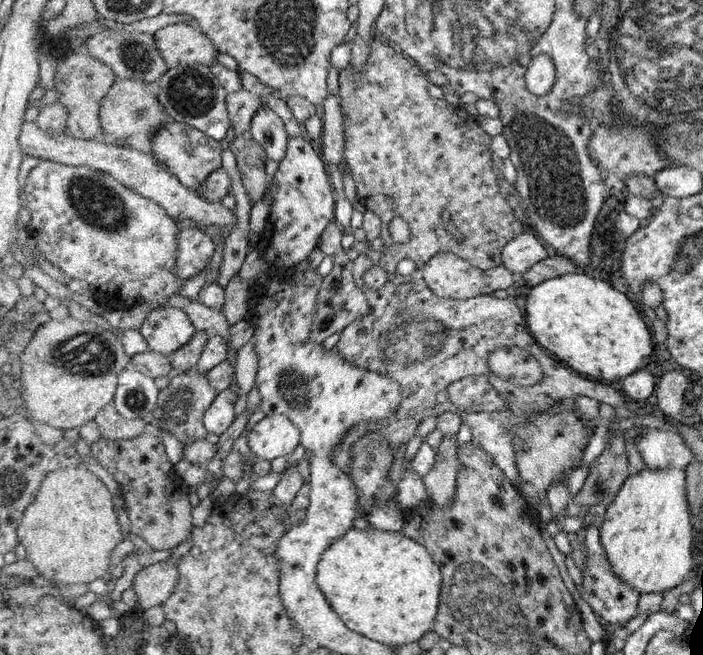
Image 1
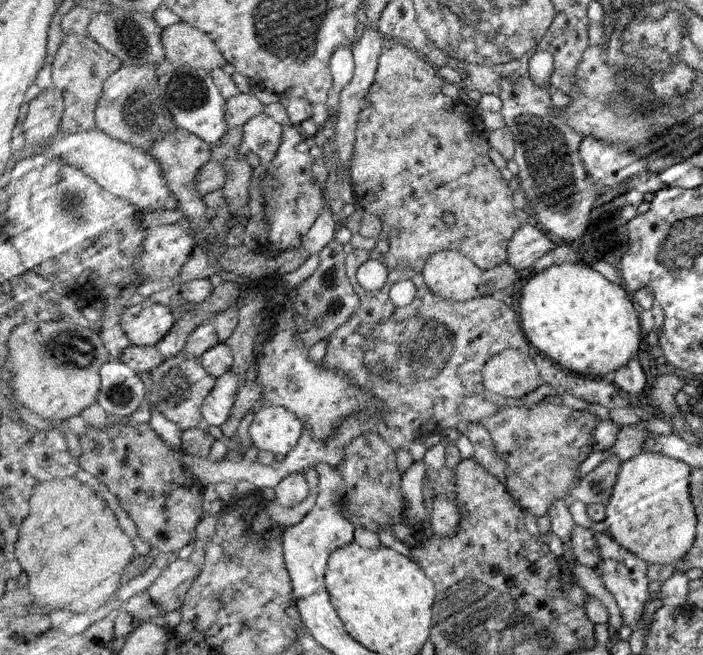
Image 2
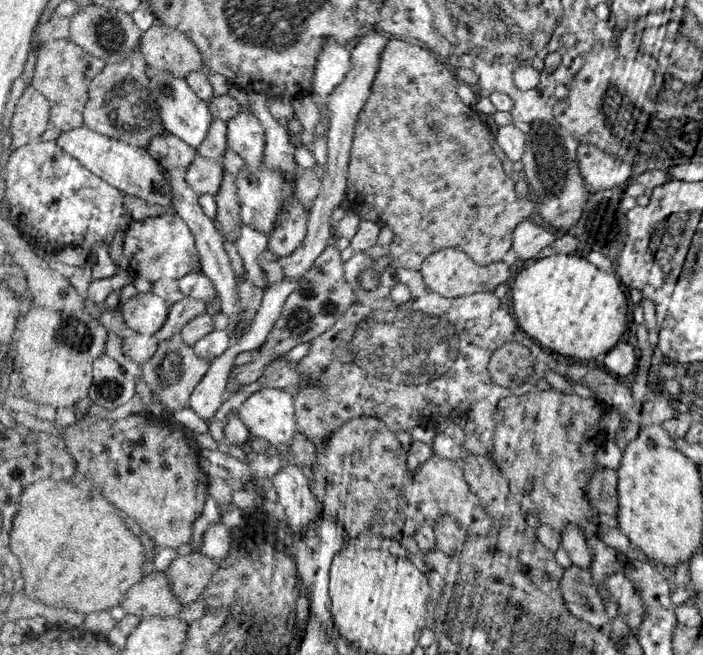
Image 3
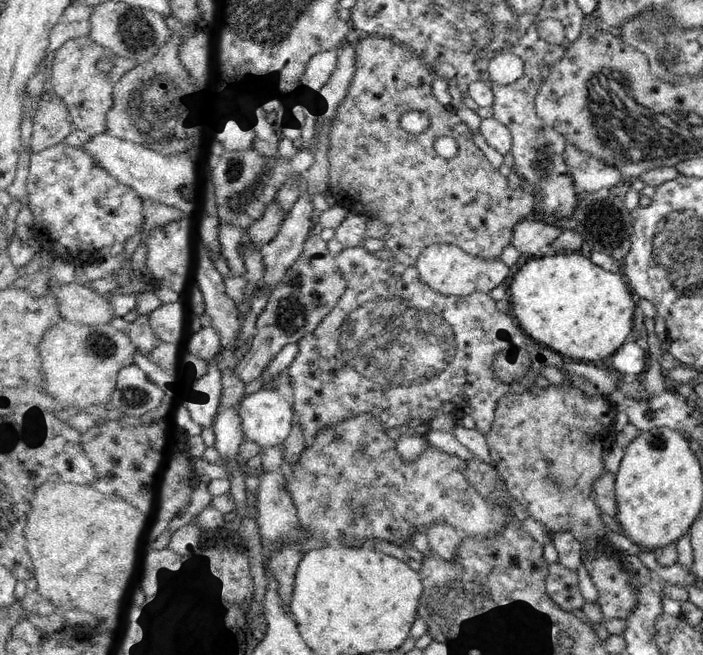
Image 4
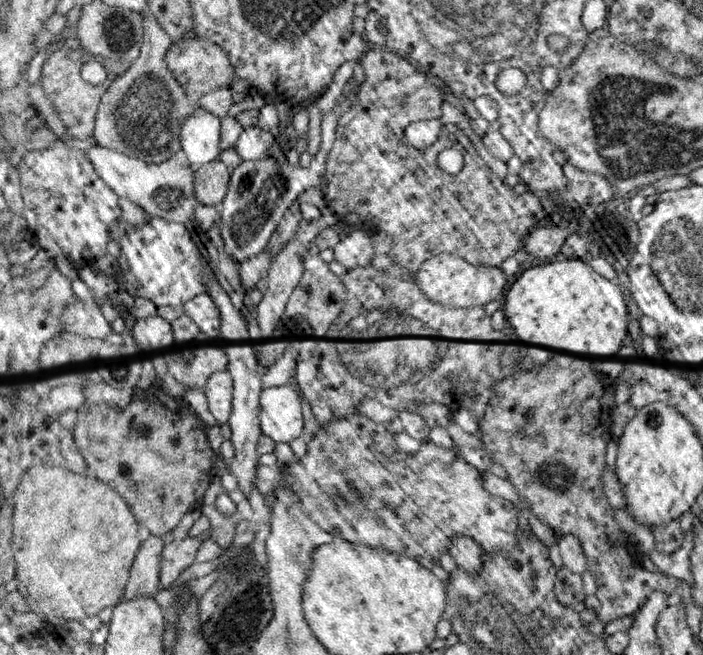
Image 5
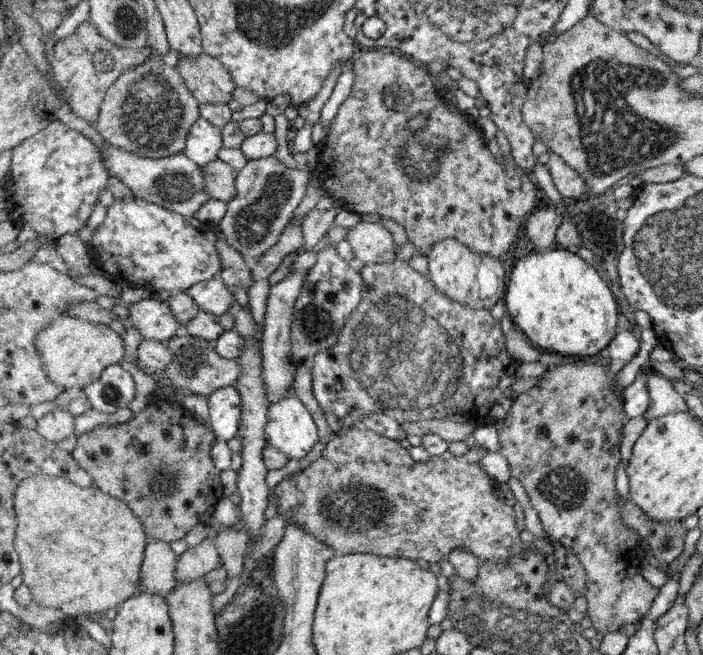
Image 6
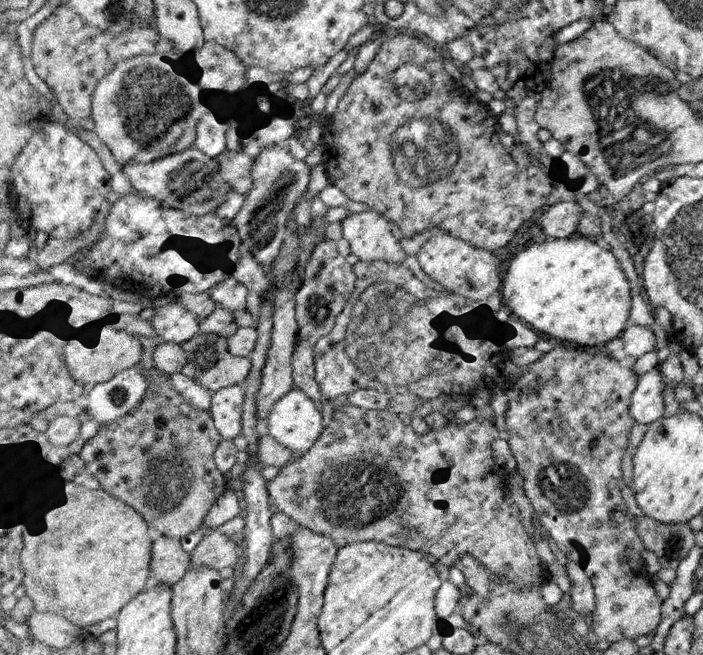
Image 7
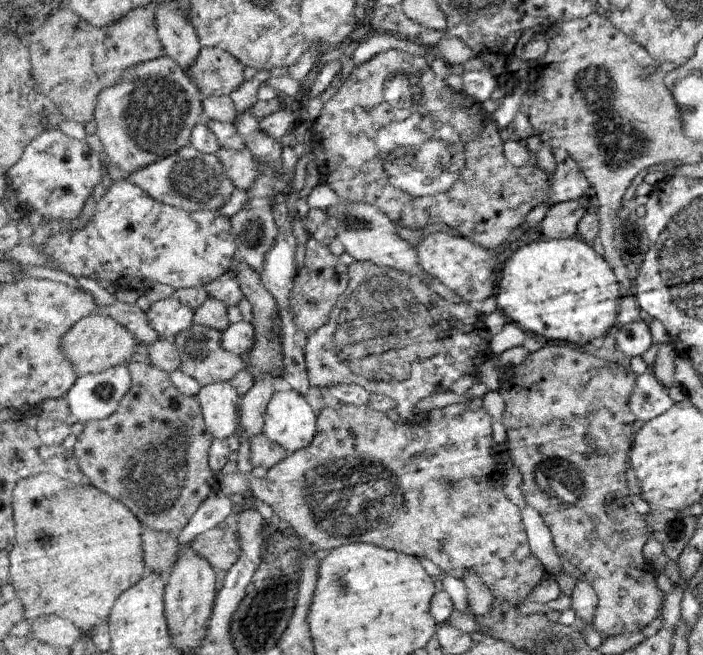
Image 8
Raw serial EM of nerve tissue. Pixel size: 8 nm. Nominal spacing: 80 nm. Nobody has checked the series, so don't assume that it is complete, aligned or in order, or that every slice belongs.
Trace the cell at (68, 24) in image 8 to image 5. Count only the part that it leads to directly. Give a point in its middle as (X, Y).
(80, 107)

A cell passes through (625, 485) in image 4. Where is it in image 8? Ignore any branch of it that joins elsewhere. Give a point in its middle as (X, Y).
(676, 457)

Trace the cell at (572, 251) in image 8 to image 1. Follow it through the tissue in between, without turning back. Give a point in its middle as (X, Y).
(583, 322)

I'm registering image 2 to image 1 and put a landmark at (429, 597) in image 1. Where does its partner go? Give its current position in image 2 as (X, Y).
(423, 615)

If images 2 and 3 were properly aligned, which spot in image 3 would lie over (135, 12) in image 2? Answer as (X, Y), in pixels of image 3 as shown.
(115, 16)

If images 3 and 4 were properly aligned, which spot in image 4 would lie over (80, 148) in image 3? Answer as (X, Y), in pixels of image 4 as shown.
(104, 157)

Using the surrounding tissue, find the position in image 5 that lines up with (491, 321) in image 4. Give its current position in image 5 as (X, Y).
(487, 332)

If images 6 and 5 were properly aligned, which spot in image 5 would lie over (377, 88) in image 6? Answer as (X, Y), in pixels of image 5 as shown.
(382, 89)

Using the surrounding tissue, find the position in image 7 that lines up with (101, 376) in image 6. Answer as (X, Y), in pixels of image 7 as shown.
(114, 379)

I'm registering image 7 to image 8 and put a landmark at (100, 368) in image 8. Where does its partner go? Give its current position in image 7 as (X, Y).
(109, 372)

